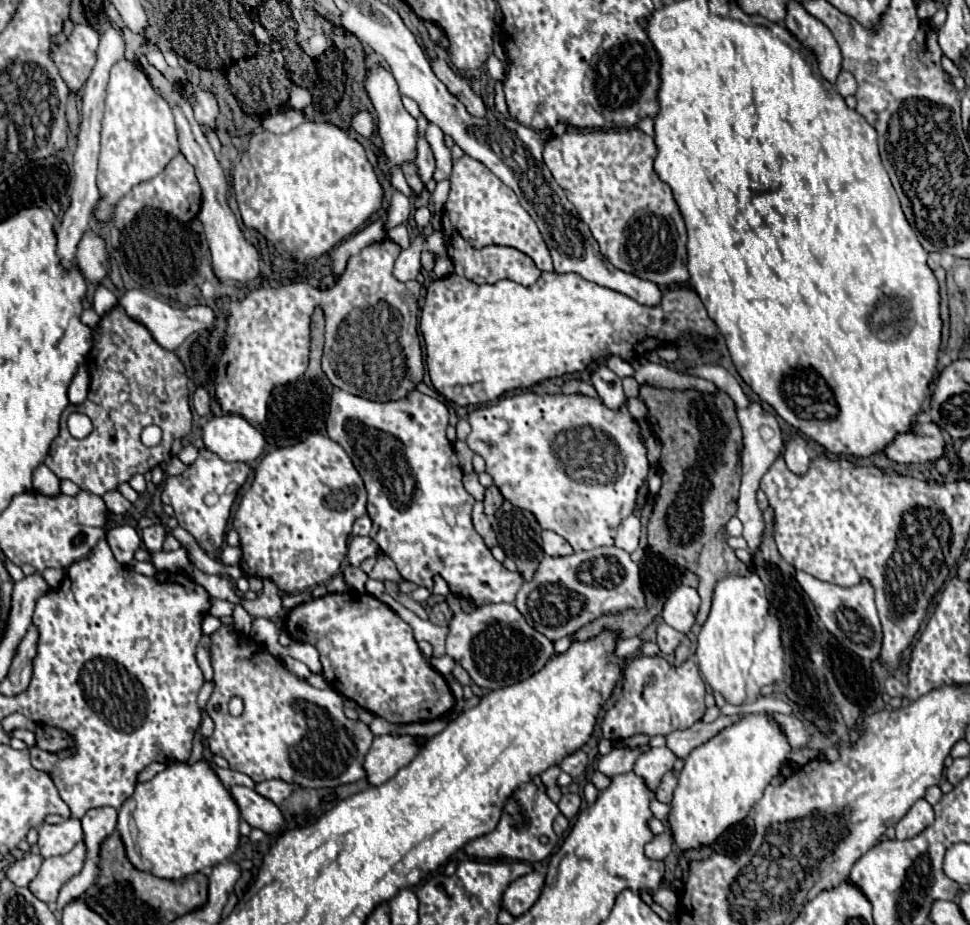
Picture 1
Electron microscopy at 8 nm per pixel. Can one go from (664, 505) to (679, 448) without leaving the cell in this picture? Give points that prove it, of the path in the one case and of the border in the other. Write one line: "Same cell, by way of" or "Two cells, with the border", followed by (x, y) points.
Same cell, by way of (671, 477)

